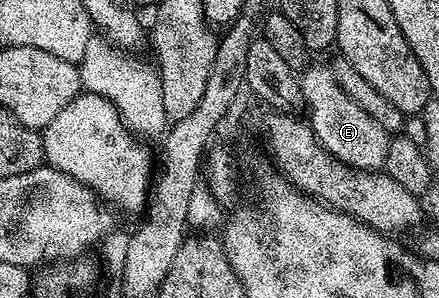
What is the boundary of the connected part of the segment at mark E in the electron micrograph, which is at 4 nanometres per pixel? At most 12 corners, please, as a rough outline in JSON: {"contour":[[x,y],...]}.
{"contour":[[302,70],[306,120],[325,151],[382,170],[389,140],[333,71]]}

